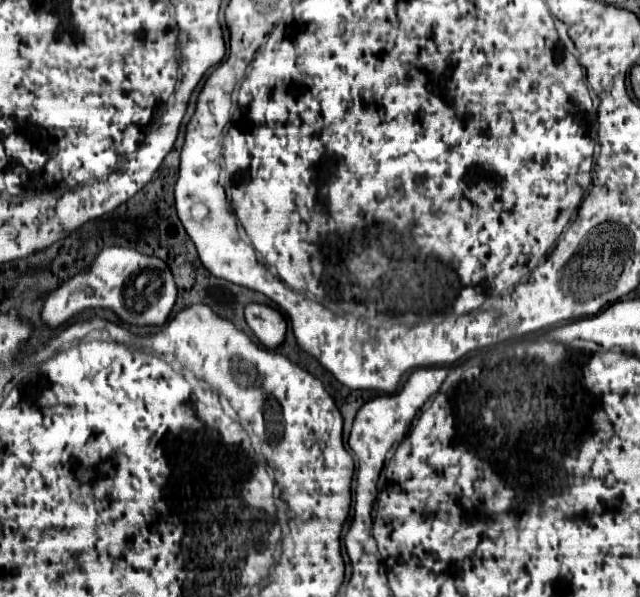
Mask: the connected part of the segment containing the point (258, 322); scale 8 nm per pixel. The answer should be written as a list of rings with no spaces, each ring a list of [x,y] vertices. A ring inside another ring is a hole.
[[[263,303],[245,305],[245,321],[265,347],[273,349],[283,343],[287,323],[281,317],[281,313],[271,309],[269,305]]]

